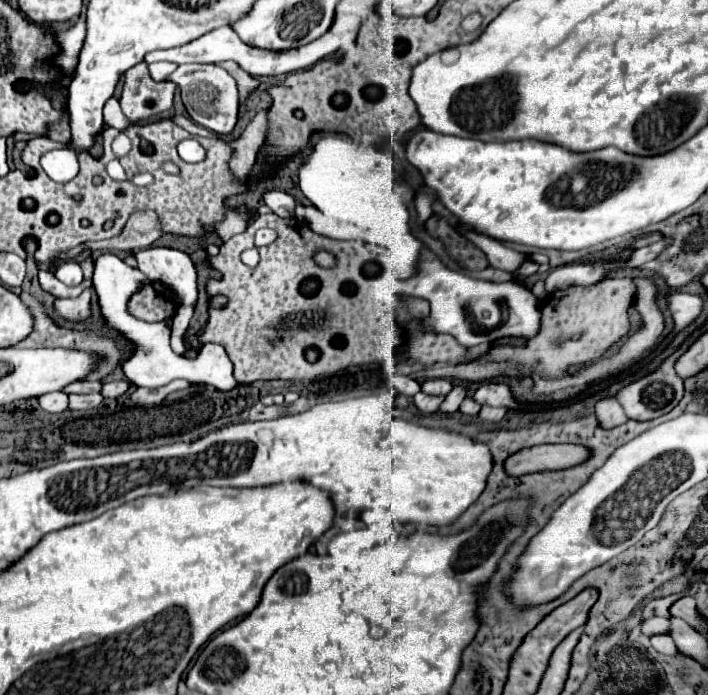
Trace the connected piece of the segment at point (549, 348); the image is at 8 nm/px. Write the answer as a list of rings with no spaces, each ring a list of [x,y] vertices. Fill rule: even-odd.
[[[607,278],[593,286],[571,286],[567,290],[557,290],[543,302],[543,326],[535,338],[531,338],[525,346],[495,346],[479,360],[515,360],[531,366],[541,374],[557,378],[567,370],[581,368],[605,356],[613,342],[629,334],[627,308],[633,304],[633,300],[635,284],[631,278]],[[573,334],[581,334],[581,338],[571,340]]]

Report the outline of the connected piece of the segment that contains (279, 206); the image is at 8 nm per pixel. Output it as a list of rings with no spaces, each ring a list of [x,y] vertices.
[[[273,190],[273,192],[267,192],[263,196],[265,204],[281,218],[291,218],[293,216],[293,210],[295,210],[295,198],[285,194],[285,192],[279,192],[279,190]]]

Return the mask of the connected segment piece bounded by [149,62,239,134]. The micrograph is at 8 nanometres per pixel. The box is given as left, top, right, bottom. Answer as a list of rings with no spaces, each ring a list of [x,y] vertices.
[[[173,62],[149,64],[149,72],[151,72],[153,80],[169,78],[171,82],[175,82],[179,86],[183,106],[193,122],[197,122],[199,126],[213,130],[217,134],[229,134],[237,124],[237,112],[239,112],[239,92],[237,92],[235,80],[223,68],[219,68],[215,64],[183,64],[177,70],[175,68],[177,68],[177,64],[173,64]]]

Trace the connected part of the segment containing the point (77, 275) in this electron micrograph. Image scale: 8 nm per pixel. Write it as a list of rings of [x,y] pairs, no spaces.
[[[59,262],[59,266],[55,268],[55,276],[67,284],[67,286],[79,286],[83,282],[83,272],[79,268],[77,262]]]

